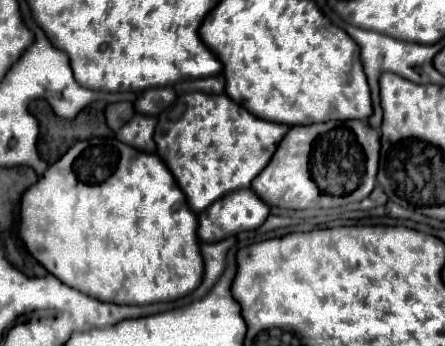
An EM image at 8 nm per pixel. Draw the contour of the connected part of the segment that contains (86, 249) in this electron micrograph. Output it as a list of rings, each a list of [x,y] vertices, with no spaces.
[[[113,136],[107,138],[89,138],[75,142],[57,162],[53,162],[45,174],[29,186],[21,196],[21,224],[19,224],[19,236],[25,242],[29,254],[45,266],[47,272],[51,272],[55,278],[63,280],[67,286],[73,286],[75,290],[81,290],[83,294],[89,294],[103,302],[113,304],[155,304],[155,302],[171,302],[177,298],[187,296],[193,292],[203,278],[203,258],[199,252],[199,238],[197,238],[197,216],[189,210],[185,202],[185,194],[181,194],[181,188],[177,186],[173,174],[165,166],[165,162],[157,154],[141,152],[137,148],[125,146]]]

